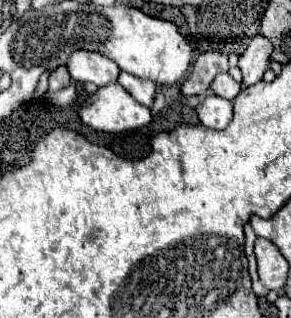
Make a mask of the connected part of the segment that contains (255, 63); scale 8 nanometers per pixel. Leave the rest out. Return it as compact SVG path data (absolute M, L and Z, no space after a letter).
M261 35L253 37L245 53L239 57L239 69L243 73L245 87L263 79L263 73L269 67L269 55L271 55L271 43Z

